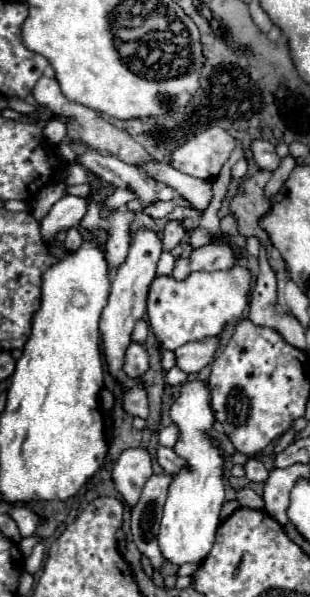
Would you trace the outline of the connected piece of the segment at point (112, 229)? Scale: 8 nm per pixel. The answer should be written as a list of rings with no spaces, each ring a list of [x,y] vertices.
[[[89,203],[89,211],[81,221],[81,227],[85,229],[101,229],[107,233],[105,241],[105,259],[109,267],[109,275],[115,273],[115,269],[127,259],[129,247],[131,247],[131,223],[135,221],[135,213],[129,209],[115,211],[107,219],[99,217],[97,203]]]

